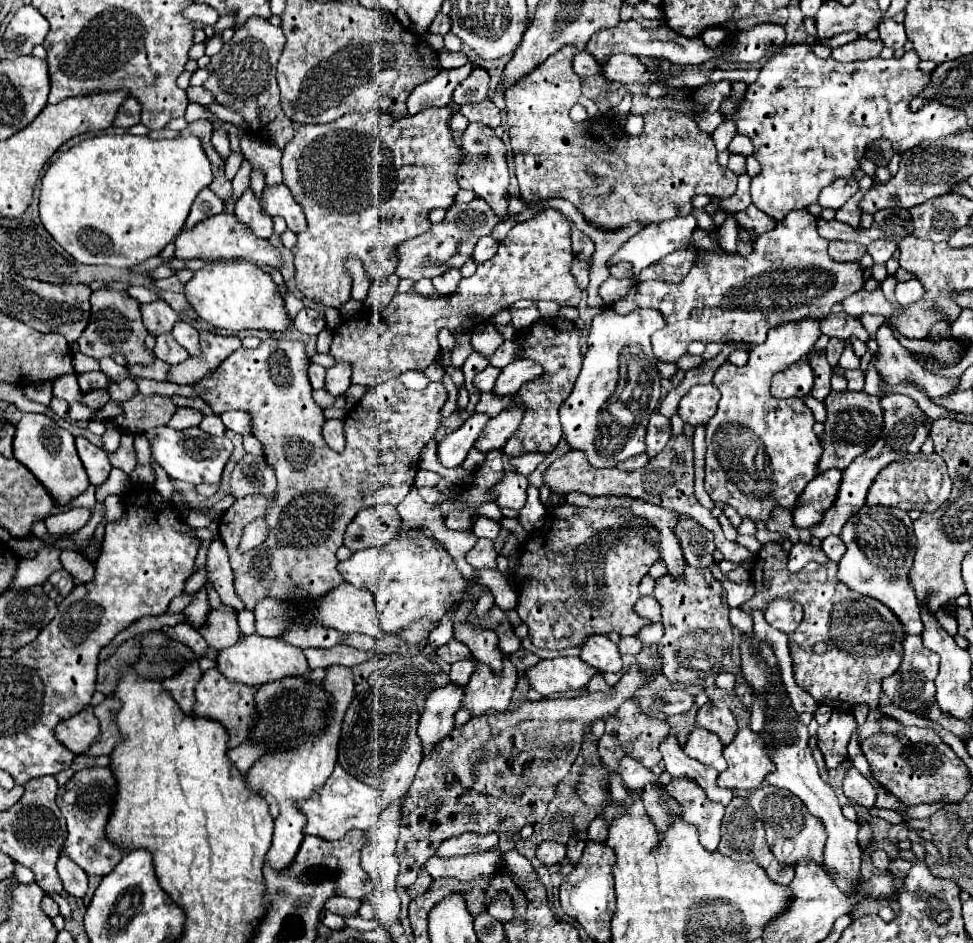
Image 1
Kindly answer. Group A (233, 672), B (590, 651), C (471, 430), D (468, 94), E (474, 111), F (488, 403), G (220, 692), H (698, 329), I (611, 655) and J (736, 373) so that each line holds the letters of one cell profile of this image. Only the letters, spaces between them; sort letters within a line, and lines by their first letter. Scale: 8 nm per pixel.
A
B I
C
D
E
F
G
H
J

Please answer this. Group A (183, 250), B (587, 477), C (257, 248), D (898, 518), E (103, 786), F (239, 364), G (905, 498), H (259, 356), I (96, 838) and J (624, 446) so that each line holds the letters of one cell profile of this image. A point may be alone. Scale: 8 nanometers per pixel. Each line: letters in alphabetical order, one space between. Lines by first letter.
A C
B
D
E I
F H
G
J

